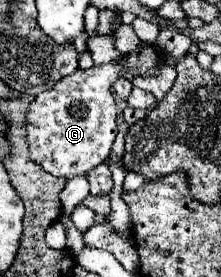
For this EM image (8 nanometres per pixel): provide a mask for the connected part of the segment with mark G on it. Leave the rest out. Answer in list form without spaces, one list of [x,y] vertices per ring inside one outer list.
[[[141,42],[123,64],[101,64],[89,70],[77,70],[61,78],[51,90],[41,92],[27,112],[27,144],[31,160],[53,176],[73,178],[87,174],[91,168],[107,160],[111,144],[117,136],[116,101],[111,86],[117,78],[131,72],[133,76],[153,76],[163,66],[165,54],[157,44]]]

